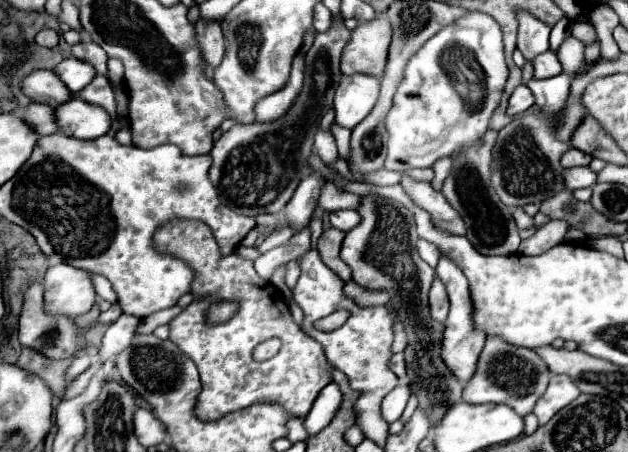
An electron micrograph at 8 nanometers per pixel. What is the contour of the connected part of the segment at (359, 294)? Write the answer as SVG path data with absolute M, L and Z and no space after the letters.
M356 282L346 284L344 292L346 292L346 296L354 298L356 304L360 304L360 306L384 306L390 300L388 292L370 292L370 290L358 286Z

